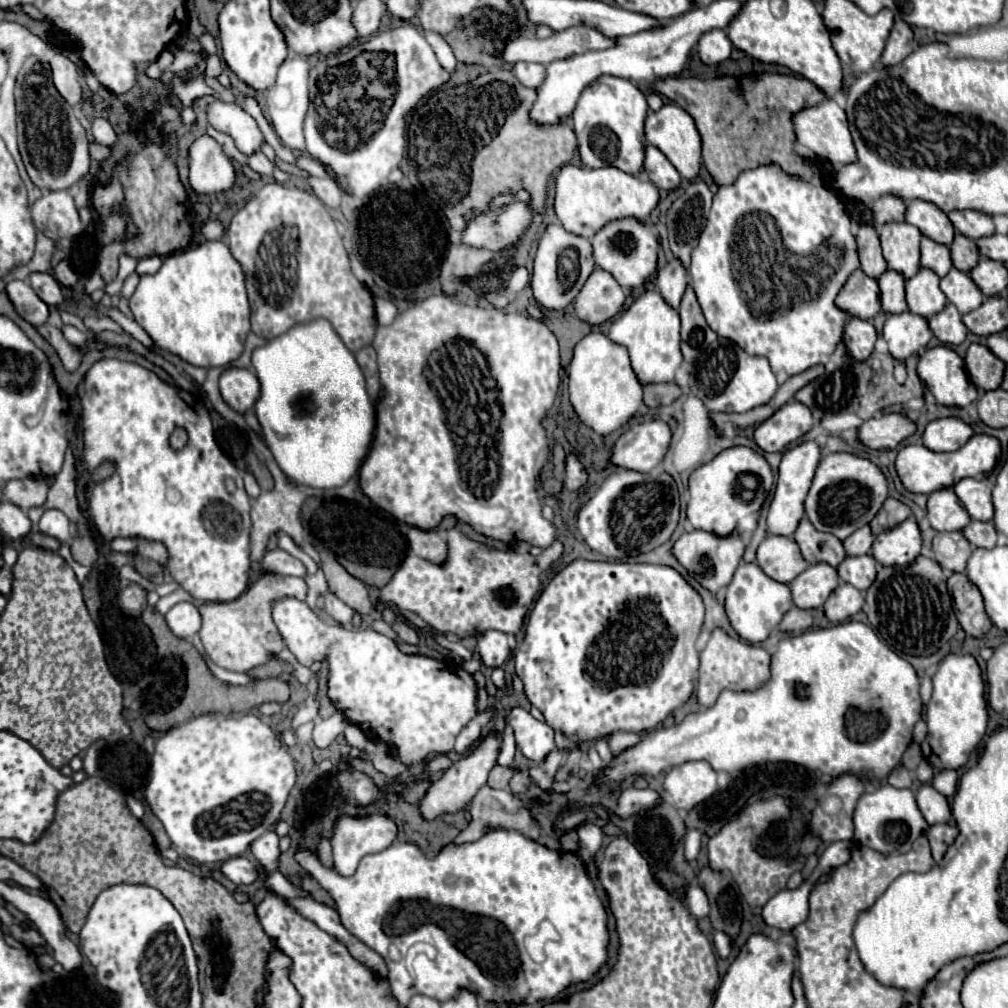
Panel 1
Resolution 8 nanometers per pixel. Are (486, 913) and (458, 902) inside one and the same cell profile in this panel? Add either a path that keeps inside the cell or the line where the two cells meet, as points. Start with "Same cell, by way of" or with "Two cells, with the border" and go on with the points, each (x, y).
Same cell, by way of (473, 909)

